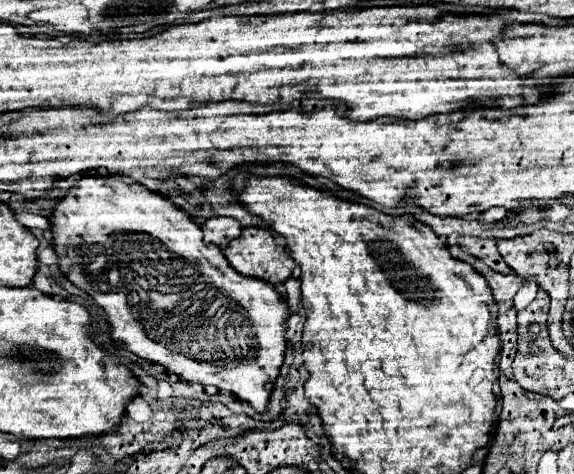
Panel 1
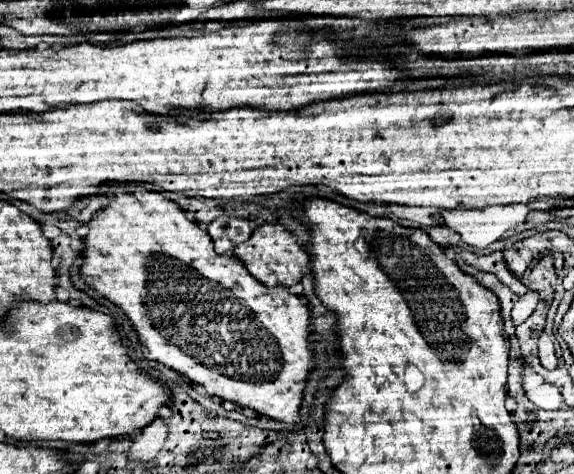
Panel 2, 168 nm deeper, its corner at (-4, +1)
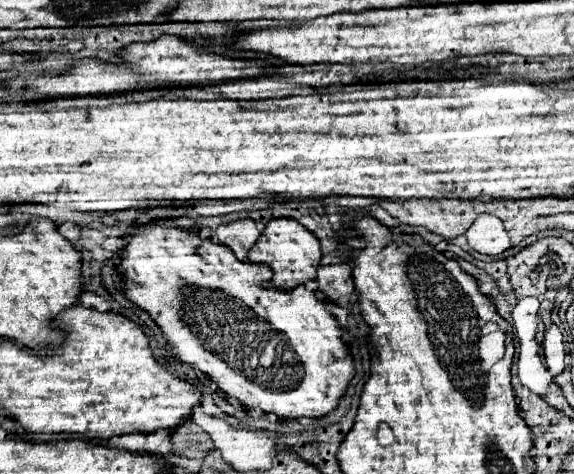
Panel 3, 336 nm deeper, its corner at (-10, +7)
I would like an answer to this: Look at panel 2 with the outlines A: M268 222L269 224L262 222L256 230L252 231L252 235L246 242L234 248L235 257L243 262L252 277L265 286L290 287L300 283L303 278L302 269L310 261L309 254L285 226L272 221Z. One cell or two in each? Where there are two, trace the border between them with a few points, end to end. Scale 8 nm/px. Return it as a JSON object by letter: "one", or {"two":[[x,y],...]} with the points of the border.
{"A":"one"}

